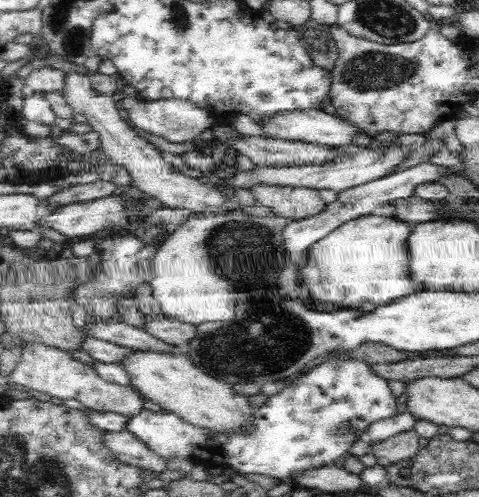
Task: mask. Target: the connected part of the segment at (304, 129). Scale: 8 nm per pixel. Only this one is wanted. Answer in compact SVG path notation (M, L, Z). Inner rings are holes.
M318 109L271 114L269 117L262 117L257 124L259 124L262 134L266 136L265 138L319 145L328 148L352 144L352 136L358 134L356 128L351 126L347 120L342 120L336 115L328 115L324 110Z

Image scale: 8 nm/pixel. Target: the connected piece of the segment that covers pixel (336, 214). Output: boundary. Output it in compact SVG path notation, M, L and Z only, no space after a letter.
M428 162L410 168L409 170L402 170L402 172L398 172L393 176L384 176L383 178L366 182L364 185L340 191L337 200L326 205L325 210L322 210L320 214L297 220L284 226L281 232L282 248L284 248L287 263L294 264L296 268L302 269L302 262L304 261L300 259L302 254L304 254L312 244L318 242L318 240L324 238L327 234L330 234L330 231L333 231L336 227L350 220L365 215L372 215L372 212L374 212L376 208L390 205L398 200L410 198L414 188L416 188L416 184L435 182L435 180L438 180L438 176L442 176L442 174L446 174L446 172L448 172L448 168L434 166L434 164Z

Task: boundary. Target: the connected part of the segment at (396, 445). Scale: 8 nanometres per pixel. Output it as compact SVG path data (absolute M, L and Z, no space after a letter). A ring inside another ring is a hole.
M414 429L394 434L385 440L370 441L370 453L377 458L377 464L387 467L393 462L410 458L417 453L418 433Z

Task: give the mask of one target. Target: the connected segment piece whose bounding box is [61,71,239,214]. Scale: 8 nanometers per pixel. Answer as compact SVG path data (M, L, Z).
M78 71L63 72L61 95L71 106L76 119L87 122L100 137L100 147L106 153L110 163L123 166L132 179L131 188L142 194L150 195L164 203L164 208L188 209L194 213L222 213L236 209L236 198L226 200L220 190L214 190L211 182L202 184L202 180L184 176L165 162L161 152L149 141L143 139L135 130L126 125L116 109L115 97L98 95L92 87L90 76Z

